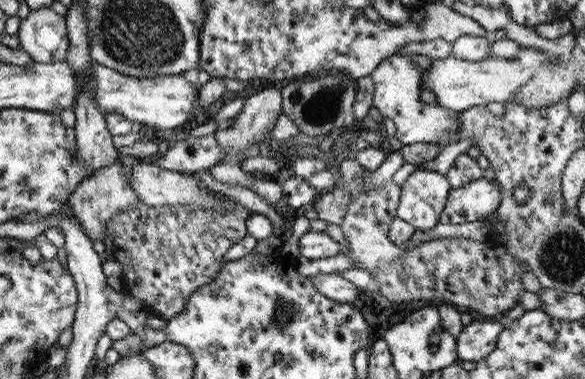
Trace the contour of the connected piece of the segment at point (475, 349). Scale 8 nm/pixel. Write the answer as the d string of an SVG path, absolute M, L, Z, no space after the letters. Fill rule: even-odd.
M475 316L474 321L462 328L456 338L458 357L464 361L480 361L496 348L498 336L505 322L495 322Z

